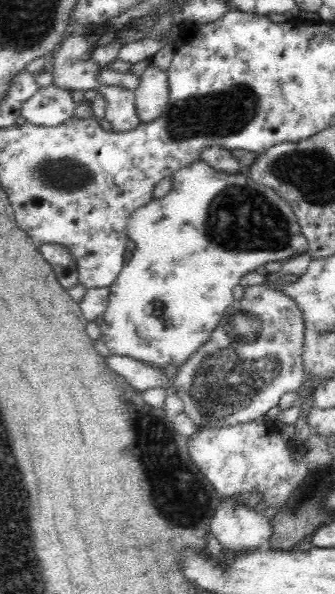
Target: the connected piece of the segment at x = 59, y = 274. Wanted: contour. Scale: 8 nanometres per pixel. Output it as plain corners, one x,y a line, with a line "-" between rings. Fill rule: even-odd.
55,243
38,244
43,258
51,265
60,285
70,289
79,283
79,265
73,254
64,245

